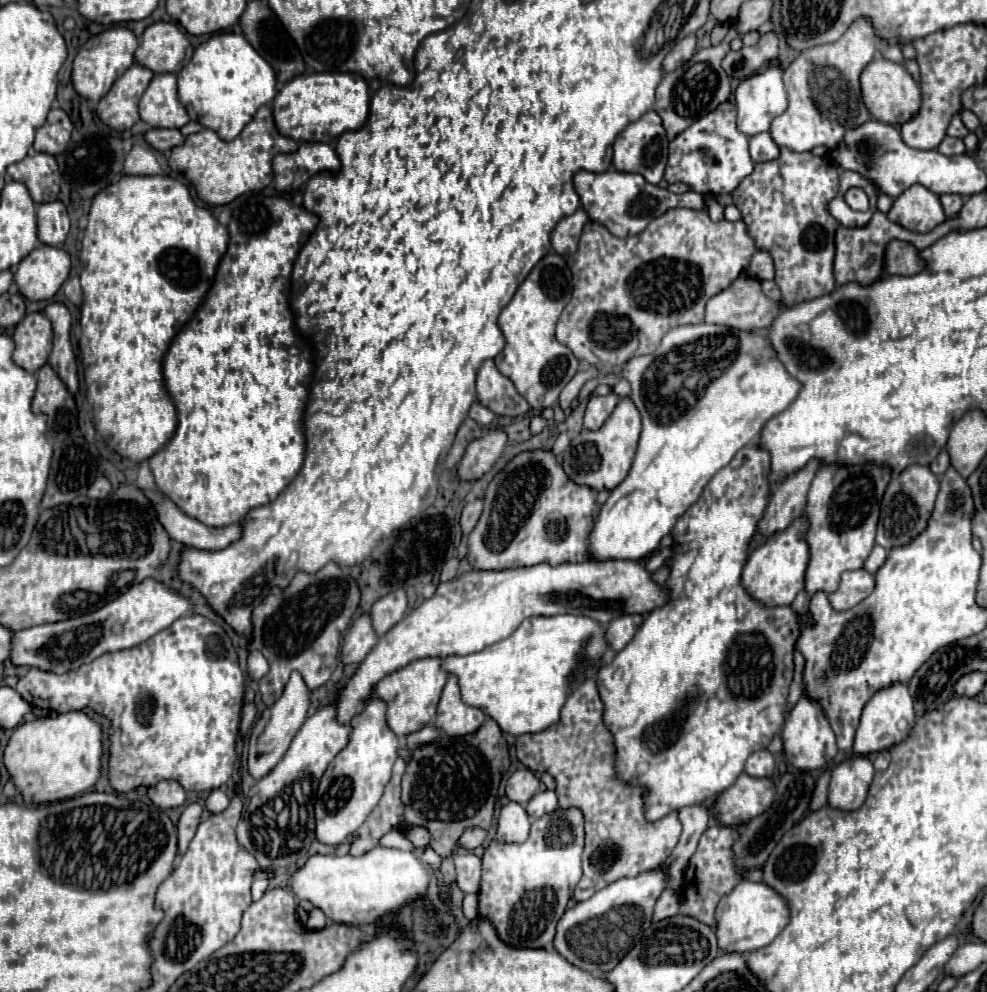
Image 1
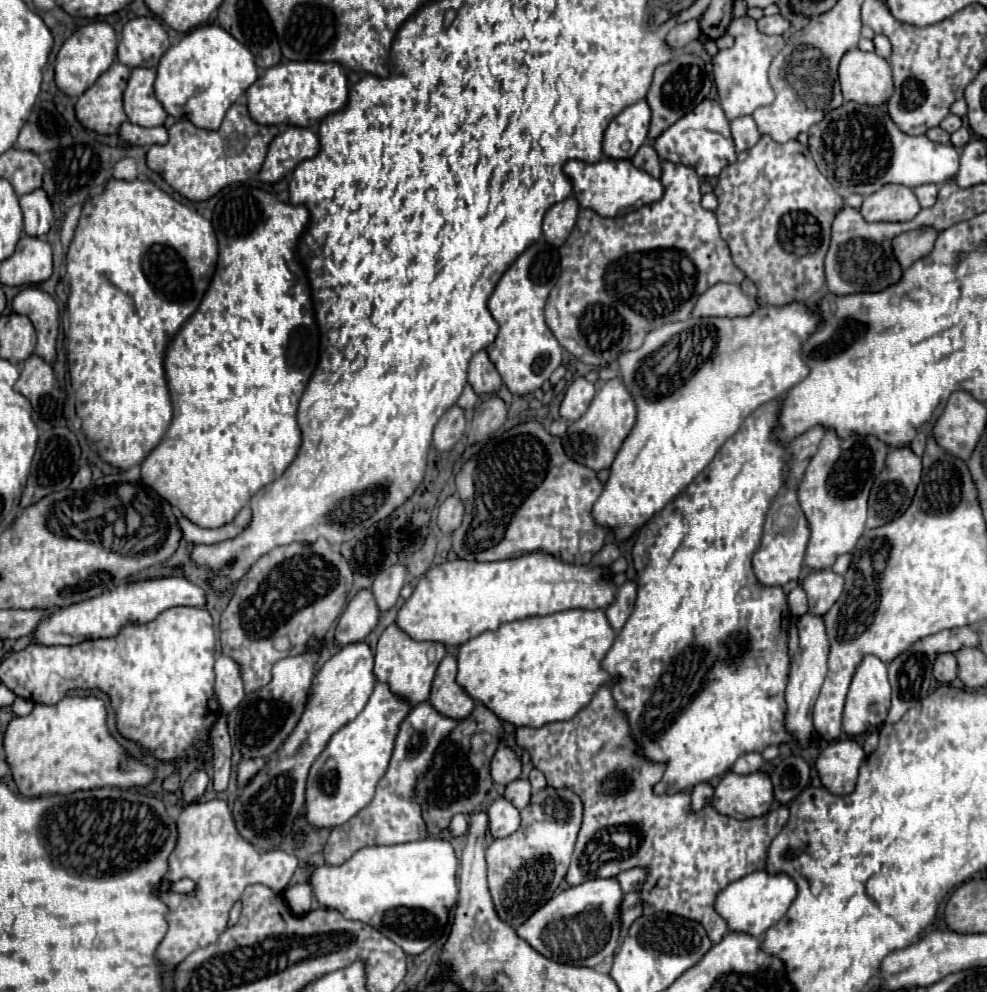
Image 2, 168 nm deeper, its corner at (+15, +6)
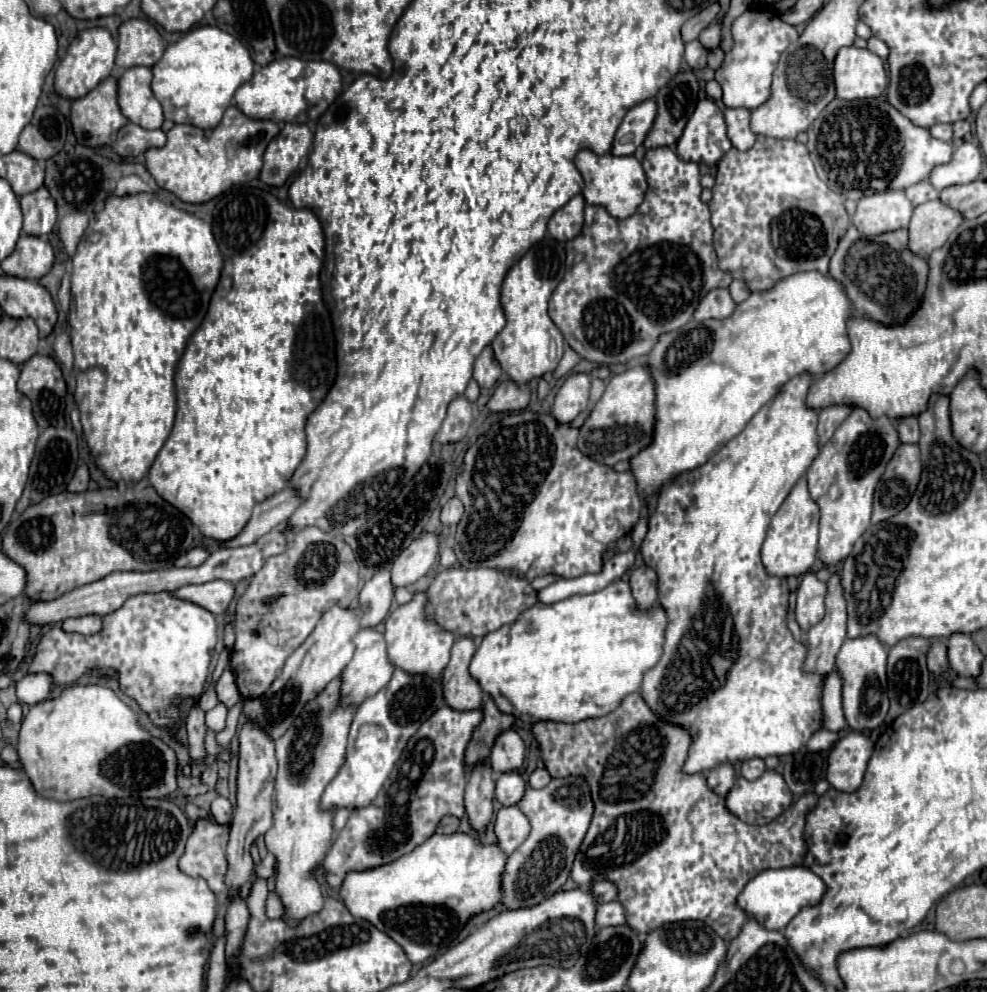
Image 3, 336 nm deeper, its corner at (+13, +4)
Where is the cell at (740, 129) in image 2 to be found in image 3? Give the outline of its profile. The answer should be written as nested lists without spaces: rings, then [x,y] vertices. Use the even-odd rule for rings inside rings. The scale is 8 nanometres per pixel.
[[[727,109],[725,111],[725,123],[727,123],[727,135],[733,147],[739,151],[747,151],[755,143],[755,133],[749,127],[749,111],[747,109]]]

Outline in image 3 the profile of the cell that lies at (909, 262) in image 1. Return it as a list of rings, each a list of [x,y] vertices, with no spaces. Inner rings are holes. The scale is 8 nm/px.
[[[933,199],[915,207],[909,223],[911,251],[927,259],[935,249],[943,247],[951,231],[955,231],[963,221],[965,217],[957,209],[947,207],[941,199]]]

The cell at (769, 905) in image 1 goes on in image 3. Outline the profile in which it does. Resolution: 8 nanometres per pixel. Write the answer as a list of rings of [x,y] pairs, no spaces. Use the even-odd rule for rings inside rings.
[[[785,867],[785,869],[767,869],[761,871],[755,879],[747,883],[747,887],[739,895],[739,907],[747,911],[753,919],[759,919],[763,927],[767,929],[785,929],[787,923],[805,907],[805,905],[817,905],[823,895],[827,893],[825,881],[815,875],[807,867]]]

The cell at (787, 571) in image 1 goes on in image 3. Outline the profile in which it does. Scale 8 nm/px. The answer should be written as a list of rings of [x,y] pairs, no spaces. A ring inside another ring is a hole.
[[[801,477],[791,489],[791,493],[787,495],[787,499],[783,501],[783,505],[779,507],[779,511],[775,513],[771,527],[767,531],[761,549],[765,569],[771,575],[779,575],[779,577],[805,575],[817,557],[817,531],[819,531],[819,505],[809,495],[807,479]]]

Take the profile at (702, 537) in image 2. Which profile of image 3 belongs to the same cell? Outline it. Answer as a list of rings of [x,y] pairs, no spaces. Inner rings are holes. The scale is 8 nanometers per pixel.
[[[801,373],[801,375],[795,375],[793,379],[789,379],[783,385],[783,389],[779,391],[779,395],[775,395],[775,399],[765,403],[751,417],[747,427],[735,439],[731,439],[727,445],[723,445],[705,465],[701,465],[701,467],[693,469],[693,471],[683,471],[671,483],[663,485],[661,491],[659,491],[659,497],[657,497],[655,513],[649,519],[649,531],[647,531],[647,535],[645,535],[645,539],[643,539],[641,547],[639,547],[639,553],[641,553],[643,561],[645,561],[645,565],[655,569],[655,573],[659,575],[659,603],[667,609],[667,617],[669,617],[667,635],[665,635],[665,653],[663,653],[661,661],[651,671],[647,671],[647,675],[643,677],[641,695],[647,701],[647,705],[661,719],[667,719],[671,723],[679,723],[681,727],[687,727],[691,731],[693,745],[689,749],[689,757],[687,757],[685,767],[683,767],[683,771],[687,771],[687,773],[709,771],[711,767],[715,767],[715,763],[723,763],[723,759],[731,759],[731,763],[737,763],[737,761],[747,761],[747,759],[753,759],[753,757],[765,759],[769,755],[781,757],[781,755],[795,753],[823,725],[821,691],[823,691],[825,675],[803,671],[803,663],[805,663],[805,657],[807,657],[807,647],[803,643],[795,641],[793,635],[789,635],[789,629],[787,629],[787,623],[785,623],[787,601],[789,601],[787,579],[769,575],[765,571],[763,563],[761,563],[761,557],[759,557],[767,527],[771,523],[771,517],[777,513],[777,509],[781,507],[781,503],[785,501],[785,497],[793,489],[793,485],[805,475],[805,471],[809,469],[813,459],[819,455],[819,435],[817,435],[819,411],[811,409],[807,405],[807,391],[809,391],[811,383],[813,383],[811,373]]]

